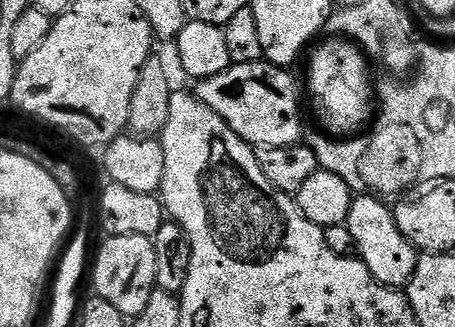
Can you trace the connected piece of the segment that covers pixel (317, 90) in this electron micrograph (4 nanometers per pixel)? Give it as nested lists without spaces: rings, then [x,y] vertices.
[[[329,40],[313,54],[309,62],[309,94],[321,118],[337,136],[349,136],[375,114],[375,82],[369,79],[366,55],[356,41]]]

